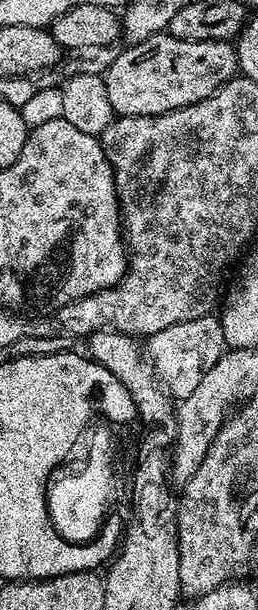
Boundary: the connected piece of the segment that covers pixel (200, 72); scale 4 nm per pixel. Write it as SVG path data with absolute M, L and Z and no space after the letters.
M157 34L123 50L106 73L109 104L117 117L157 116L202 102L238 72L236 50L228 40L179 40L171 34Z

